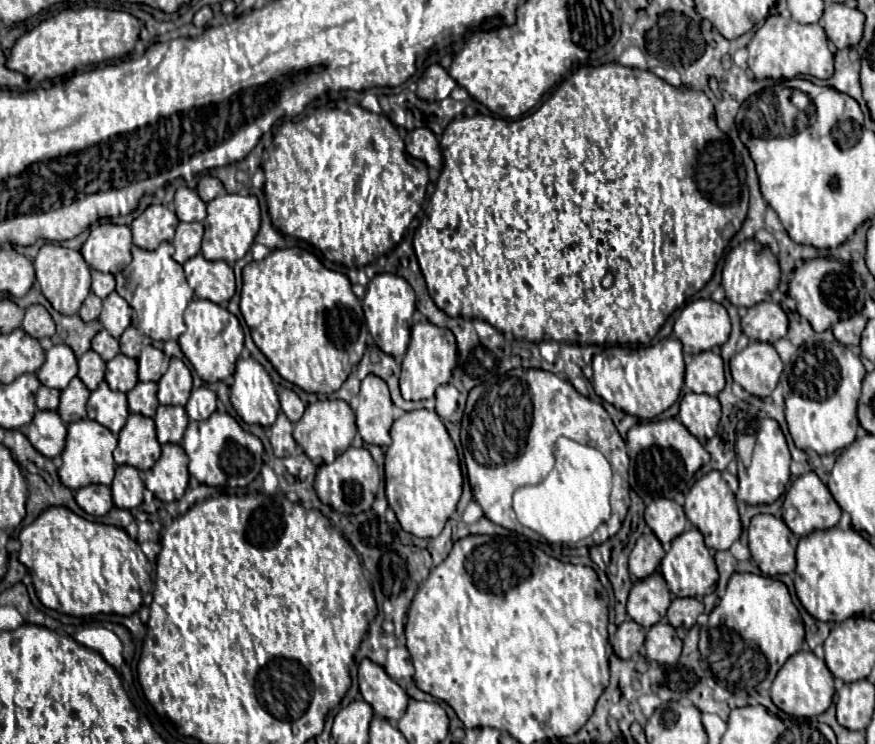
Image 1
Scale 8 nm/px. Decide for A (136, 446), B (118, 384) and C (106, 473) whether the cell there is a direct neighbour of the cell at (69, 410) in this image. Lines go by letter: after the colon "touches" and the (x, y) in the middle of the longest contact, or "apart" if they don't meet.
A: apart
B: apart
C: touches (77, 420)

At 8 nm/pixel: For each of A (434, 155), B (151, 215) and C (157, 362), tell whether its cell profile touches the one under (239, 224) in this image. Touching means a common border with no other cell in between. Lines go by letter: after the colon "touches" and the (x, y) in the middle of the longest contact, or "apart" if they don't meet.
A: apart
B: apart
C: apart

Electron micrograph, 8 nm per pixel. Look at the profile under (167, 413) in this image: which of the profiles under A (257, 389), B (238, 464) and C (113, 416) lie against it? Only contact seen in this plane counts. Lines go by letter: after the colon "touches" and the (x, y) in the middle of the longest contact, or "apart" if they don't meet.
A: apart
B: touches (184, 431)
C: apart

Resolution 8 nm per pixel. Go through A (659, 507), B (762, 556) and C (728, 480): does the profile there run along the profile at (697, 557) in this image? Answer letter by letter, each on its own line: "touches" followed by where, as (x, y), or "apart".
A: touches (677, 536)
B: apart
C: touches (702, 536)

